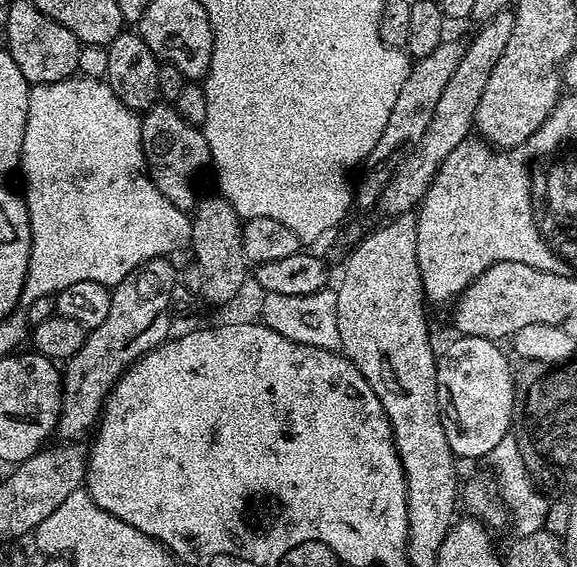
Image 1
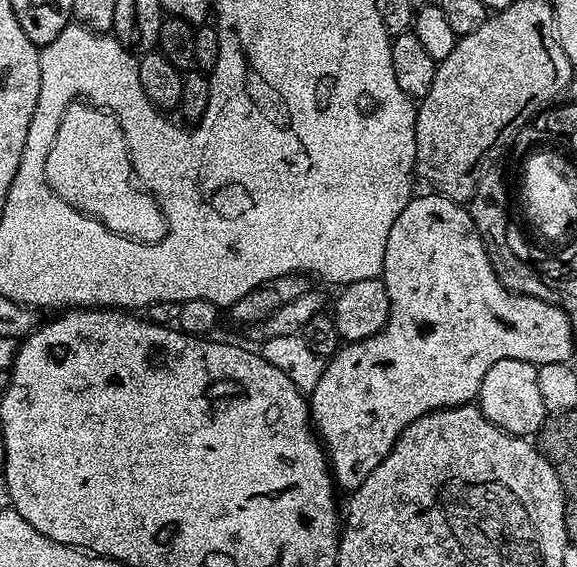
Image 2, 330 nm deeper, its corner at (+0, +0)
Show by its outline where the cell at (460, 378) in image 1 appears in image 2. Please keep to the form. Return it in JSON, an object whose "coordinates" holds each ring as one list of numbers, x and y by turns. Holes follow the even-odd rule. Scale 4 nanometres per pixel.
{"coordinates":[[514,358,494,362,494,366,486,370,486,378,482,378,478,407,486,418,490,418,490,422,494,422,494,426,506,430,510,435,535,437,546,423,542,394,538,391,537,365]]}

